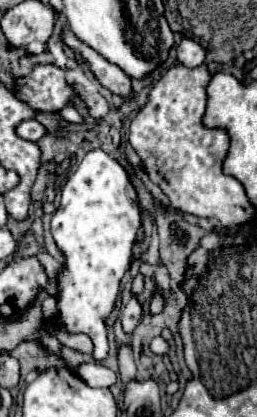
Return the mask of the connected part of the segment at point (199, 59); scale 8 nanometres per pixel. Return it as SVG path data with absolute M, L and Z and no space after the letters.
M182 39L176 47L178 51L178 61L190 69L202 65L206 61L206 51L200 43L196 43L194 39Z

